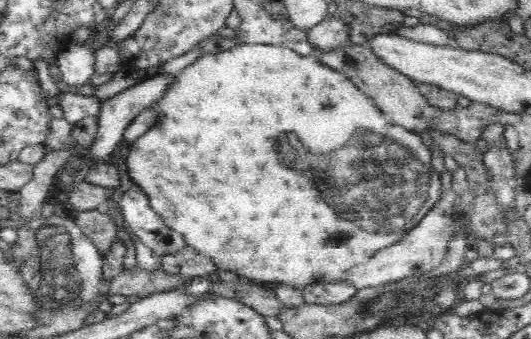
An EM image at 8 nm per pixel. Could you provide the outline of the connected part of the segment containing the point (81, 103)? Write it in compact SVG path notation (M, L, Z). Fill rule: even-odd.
M60 92L58 106L63 110L63 118L69 124L77 124L87 116L98 116L101 103L92 95L83 96L73 92Z

